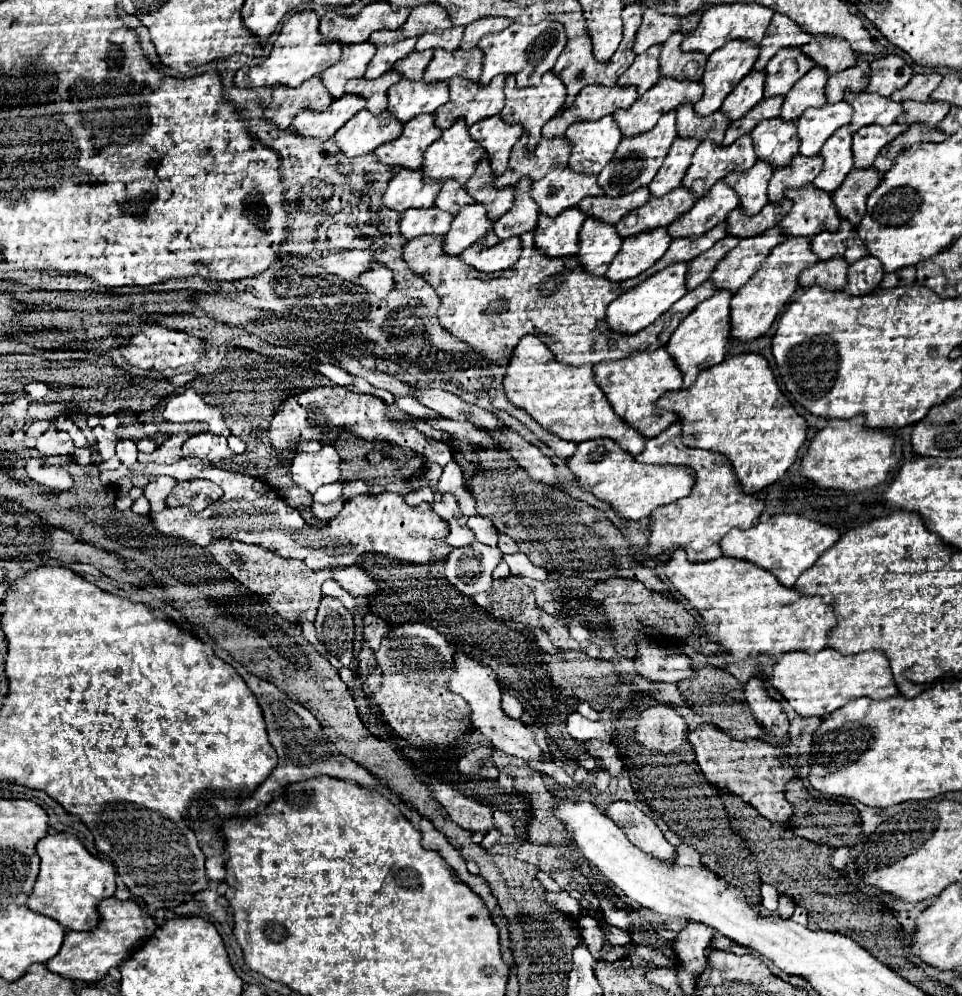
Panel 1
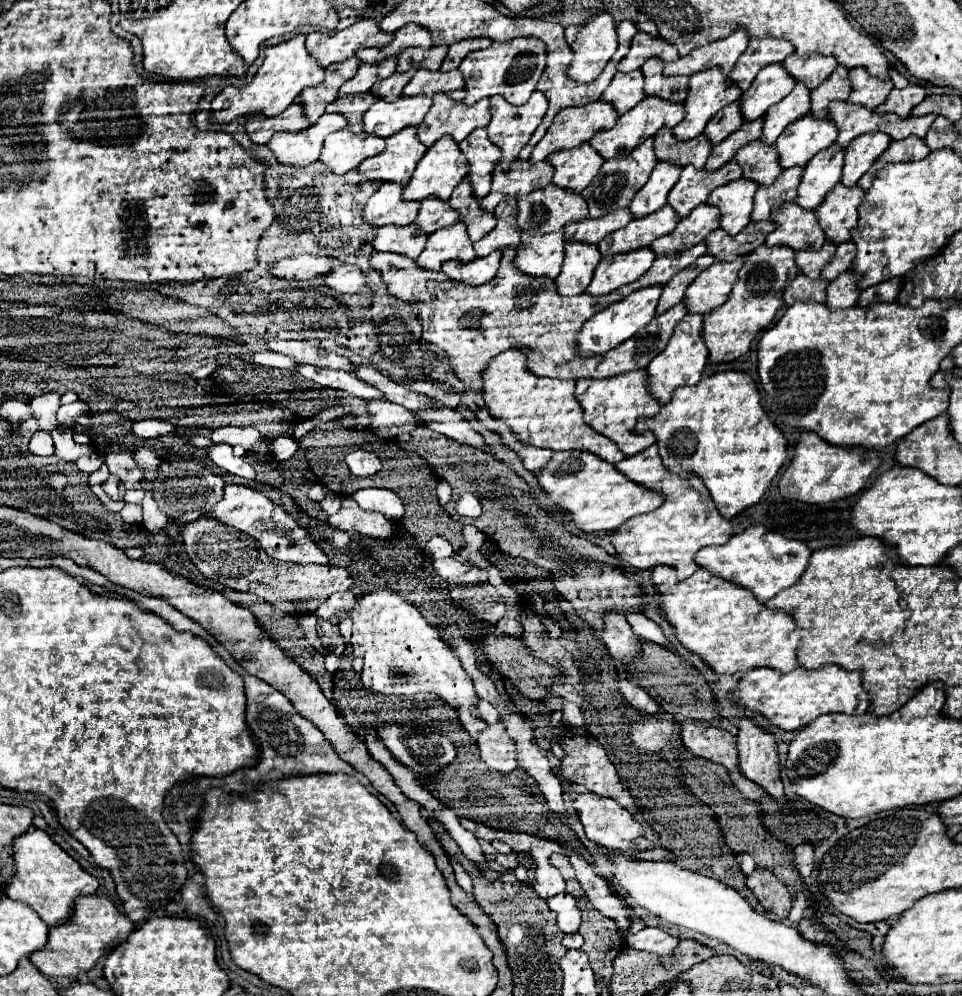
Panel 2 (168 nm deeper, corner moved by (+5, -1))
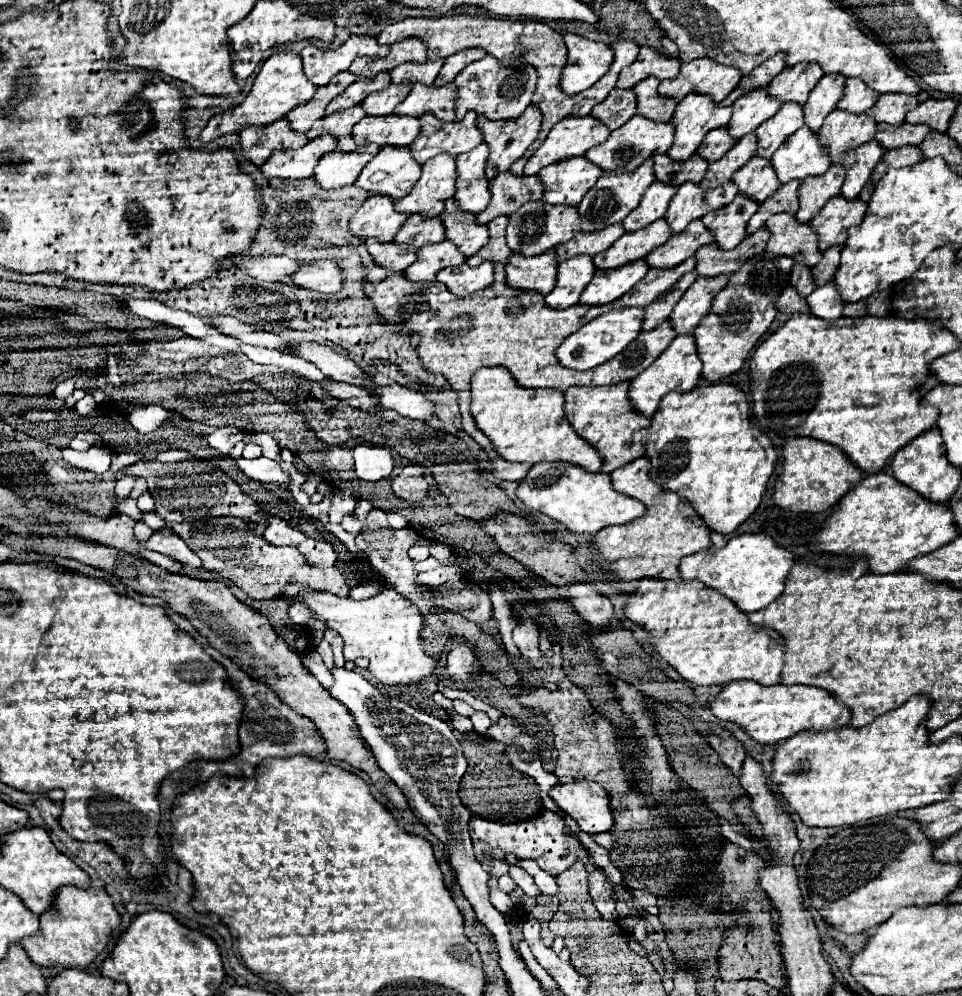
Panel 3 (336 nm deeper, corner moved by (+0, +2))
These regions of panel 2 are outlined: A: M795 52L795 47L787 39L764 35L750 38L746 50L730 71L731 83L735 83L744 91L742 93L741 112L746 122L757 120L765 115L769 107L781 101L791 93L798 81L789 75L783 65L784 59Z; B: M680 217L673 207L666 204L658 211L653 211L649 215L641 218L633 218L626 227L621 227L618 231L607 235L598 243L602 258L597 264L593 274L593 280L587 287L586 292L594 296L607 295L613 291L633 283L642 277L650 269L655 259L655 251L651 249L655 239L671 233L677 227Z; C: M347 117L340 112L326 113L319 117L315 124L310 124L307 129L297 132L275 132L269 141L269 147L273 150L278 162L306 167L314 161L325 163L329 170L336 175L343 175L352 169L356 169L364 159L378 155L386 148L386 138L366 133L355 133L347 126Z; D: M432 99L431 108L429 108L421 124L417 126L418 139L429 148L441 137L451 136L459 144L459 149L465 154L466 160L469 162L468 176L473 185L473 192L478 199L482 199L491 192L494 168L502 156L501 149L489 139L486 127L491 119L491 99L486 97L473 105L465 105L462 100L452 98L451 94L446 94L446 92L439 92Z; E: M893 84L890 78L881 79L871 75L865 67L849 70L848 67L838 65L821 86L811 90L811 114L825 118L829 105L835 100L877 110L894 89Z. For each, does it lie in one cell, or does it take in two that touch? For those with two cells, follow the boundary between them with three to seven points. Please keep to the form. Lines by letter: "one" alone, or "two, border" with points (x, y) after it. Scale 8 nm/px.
A: two, border (782, 62), (771, 62), (764, 66), (752, 78), (749, 86), (744, 91)
B: two, border (649, 246), (641, 246), (638, 249), (604, 254), (602, 256)
C: two, border (345, 127), (333, 131), (324, 139), (318, 156), (319, 159)
D: two, border (485, 127), (479, 126), (473, 129), (458, 143)
E: two, border (850, 70), (848, 76), (851, 89), (847, 100)

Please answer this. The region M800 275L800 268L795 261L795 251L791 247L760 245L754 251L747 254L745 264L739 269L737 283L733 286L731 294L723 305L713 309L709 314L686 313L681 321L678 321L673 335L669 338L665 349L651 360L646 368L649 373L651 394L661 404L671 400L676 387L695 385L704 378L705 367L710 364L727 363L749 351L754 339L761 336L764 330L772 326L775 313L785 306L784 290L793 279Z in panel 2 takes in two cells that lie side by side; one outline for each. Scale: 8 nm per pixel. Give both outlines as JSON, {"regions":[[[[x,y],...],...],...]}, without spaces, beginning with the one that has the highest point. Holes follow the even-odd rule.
{"regions":[[[[760,245],[747,254],[745,264],[739,269],[737,283],[723,305],[705,314],[704,341],[709,349],[709,363],[734,361],[749,351],[754,339],[772,326],[775,313],[785,306],[784,290],[800,275],[791,247]]],[[[686,313],[683,319],[677,322],[665,349],[660,351],[646,368],[649,373],[651,394],[661,404],[671,400],[676,387],[695,385],[704,378],[703,369],[709,364],[710,355],[704,341],[704,320],[704,313]]]]}

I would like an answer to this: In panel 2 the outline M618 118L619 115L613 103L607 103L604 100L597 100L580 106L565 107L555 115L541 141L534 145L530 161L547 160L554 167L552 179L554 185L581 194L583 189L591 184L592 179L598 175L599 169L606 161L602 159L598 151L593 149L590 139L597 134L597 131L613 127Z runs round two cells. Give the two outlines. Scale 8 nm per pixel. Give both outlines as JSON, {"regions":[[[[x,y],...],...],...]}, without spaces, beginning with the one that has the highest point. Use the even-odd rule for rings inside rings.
{"regions":[[[[597,100],[580,106],[565,107],[565,109],[562,109],[555,115],[541,141],[534,145],[530,161],[544,161],[549,154],[553,154],[555,151],[578,147],[581,143],[590,141],[597,134],[597,131],[613,127],[617,123],[618,118],[619,115],[613,103],[607,103],[604,100]]],[[[585,141],[573,149],[555,151],[546,160],[554,167],[554,185],[579,194],[591,184],[606,161],[593,149],[590,141]]]]}

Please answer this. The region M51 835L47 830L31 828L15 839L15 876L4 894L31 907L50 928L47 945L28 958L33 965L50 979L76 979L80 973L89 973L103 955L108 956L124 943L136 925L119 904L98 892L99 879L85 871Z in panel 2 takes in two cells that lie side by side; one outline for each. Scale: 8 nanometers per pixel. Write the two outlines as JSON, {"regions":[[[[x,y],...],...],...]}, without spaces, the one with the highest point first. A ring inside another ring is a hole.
{"regions":[[[[31,828],[15,839],[15,876],[4,890],[4,894],[13,901],[31,907],[49,928],[60,927],[69,921],[77,898],[98,894],[100,886],[99,879],[85,871],[78,861],[51,839],[51,835],[47,830]]],[[[98,893],[77,898],[71,919],[60,927],[50,928],[47,945],[35,951],[28,959],[47,978],[76,979],[80,973],[89,973],[103,955],[108,956],[118,945],[124,943],[135,928],[135,923],[122,912],[120,905],[109,897]]]]}

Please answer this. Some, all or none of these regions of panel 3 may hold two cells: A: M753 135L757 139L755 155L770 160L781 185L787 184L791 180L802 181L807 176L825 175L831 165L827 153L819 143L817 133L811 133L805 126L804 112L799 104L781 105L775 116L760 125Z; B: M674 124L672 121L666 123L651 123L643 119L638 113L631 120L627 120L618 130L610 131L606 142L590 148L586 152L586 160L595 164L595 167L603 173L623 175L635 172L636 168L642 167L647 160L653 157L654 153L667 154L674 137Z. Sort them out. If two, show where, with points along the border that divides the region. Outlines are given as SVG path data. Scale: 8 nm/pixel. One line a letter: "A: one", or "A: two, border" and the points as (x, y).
A: two, border (804, 126), (802, 125), (794, 131), (773, 152), (770, 159)
B: one

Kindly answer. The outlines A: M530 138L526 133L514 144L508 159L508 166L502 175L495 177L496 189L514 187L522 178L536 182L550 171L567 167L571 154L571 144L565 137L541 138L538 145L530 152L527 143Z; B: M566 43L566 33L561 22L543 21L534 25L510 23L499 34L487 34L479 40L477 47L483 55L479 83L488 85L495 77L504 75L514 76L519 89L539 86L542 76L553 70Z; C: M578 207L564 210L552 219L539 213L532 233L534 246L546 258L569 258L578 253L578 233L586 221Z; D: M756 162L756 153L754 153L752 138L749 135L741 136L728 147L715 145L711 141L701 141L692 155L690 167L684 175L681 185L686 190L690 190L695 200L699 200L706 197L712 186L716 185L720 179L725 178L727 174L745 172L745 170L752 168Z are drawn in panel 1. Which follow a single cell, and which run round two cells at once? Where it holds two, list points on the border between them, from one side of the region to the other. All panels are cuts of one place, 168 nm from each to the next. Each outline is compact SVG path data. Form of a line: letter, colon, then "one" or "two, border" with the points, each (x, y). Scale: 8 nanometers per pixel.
A: one
B: one
C: one
D: one

